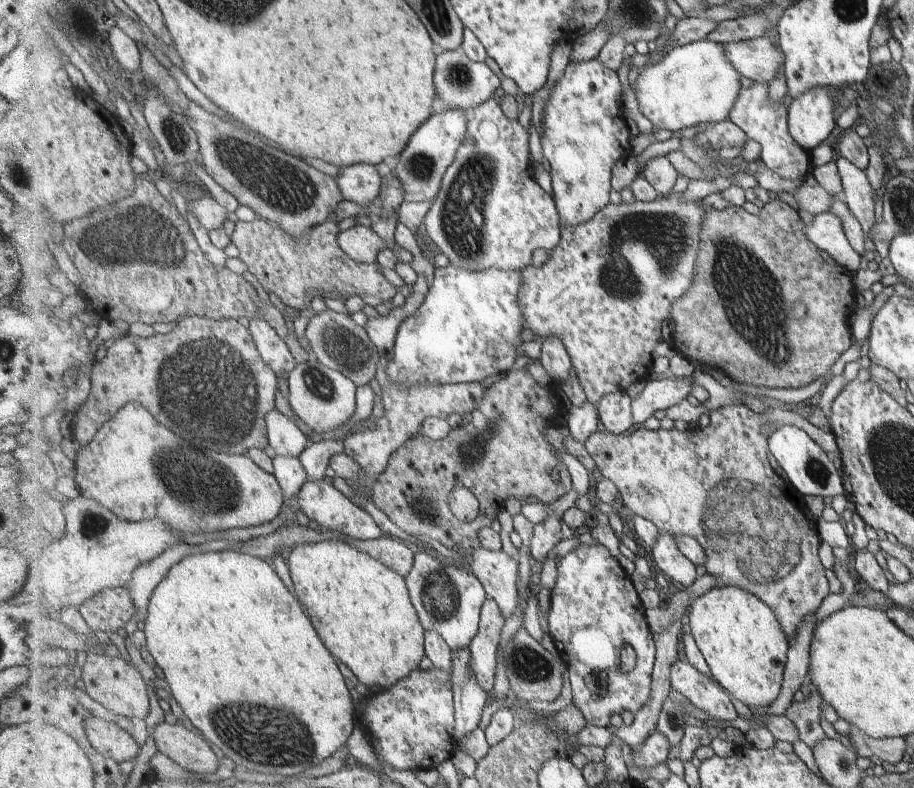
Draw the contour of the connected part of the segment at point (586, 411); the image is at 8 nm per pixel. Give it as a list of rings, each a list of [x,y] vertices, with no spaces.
[[[588,398],[583,406],[573,405],[570,416],[567,432],[578,442],[587,445],[600,428],[601,416],[597,406]]]

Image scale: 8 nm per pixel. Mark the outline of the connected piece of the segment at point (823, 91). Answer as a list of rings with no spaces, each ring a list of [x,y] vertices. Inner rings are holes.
[[[818,87],[793,101],[789,110],[792,136],[808,151],[822,146],[836,130],[834,98],[827,87]]]

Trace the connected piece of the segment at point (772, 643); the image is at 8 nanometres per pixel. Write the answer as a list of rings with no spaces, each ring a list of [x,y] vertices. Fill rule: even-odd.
[[[718,586],[690,606],[692,634],[716,680],[751,709],[770,707],[785,685],[791,640],[776,609],[739,586]]]

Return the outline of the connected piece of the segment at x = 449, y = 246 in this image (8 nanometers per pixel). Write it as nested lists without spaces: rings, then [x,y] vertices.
[[[492,97],[471,111],[467,138],[455,163],[448,169],[440,194],[434,200],[424,222],[440,253],[456,268],[469,271],[523,270],[532,264],[538,248],[552,251],[563,238],[562,216],[555,195],[548,194],[536,179],[536,166],[530,152],[532,132],[504,112],[502,102]]]

